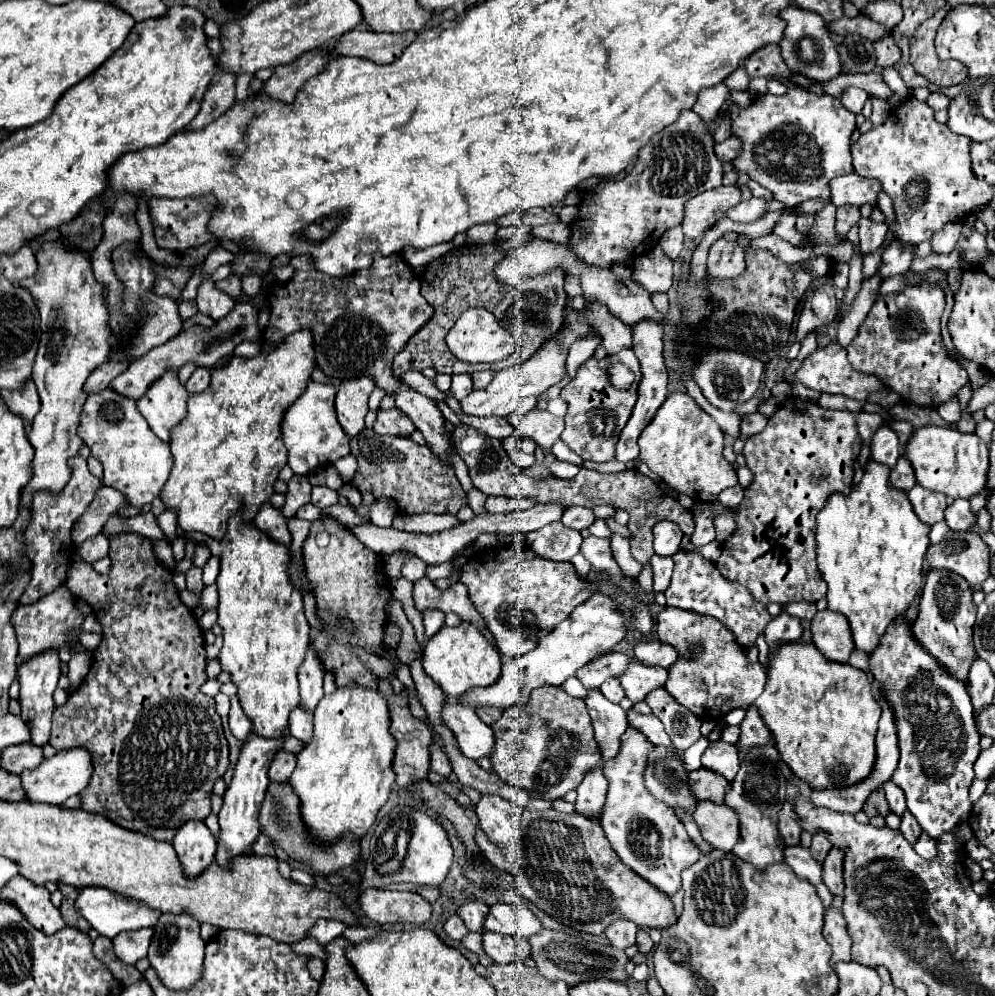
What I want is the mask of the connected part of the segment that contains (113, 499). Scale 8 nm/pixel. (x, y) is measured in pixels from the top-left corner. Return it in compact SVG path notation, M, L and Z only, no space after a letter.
M101 487L95 495L95 499L91 501L91 505L87 507L87 511L79 517L79 521L73 525L71 529L71 539L73 541L85 541L97 533L103 531L103 525L107 523L107 519L117 513L119 509L129 507L129 503L125 501L125 497L111 489L111 487Z

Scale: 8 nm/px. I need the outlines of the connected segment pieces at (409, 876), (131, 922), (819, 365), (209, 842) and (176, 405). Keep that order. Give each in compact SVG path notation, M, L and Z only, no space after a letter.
M413 807L407 817L413 825L413 831L411 831L411 841L409 841L409 849L407 849L407 857L403 859L403 865L399 867L399 871L391 873L391 875L367 877L365 881L367 881L369 887L385 887L389 883L403 883L403 881L437 887L445 881L445 877L449 873L449 867L453 865L453 847L451 847L447 831L423 807Z
M85 887L85 889L81 889L81 893L77 897L77 909L91 923L91 927L97 929L99 935L105 935L105 937L111 937L111 939L115 935L119 935L121 931L135 931L135 929L141 929L141 927L155 927L159 917L161 917L161 911L151 909L149 905L145 905L141 901L121 897L121 895L117 895L109 889L103 889L103 887Z
M829 343L827 347L821 347L821 349L813 351L809 357L805 357L801 361L801 367L795 371L795 379L819 393L833 393L833 395L839 393L839 395L845 395L845 397L851 397L857 401L865 401L871 393L885 389L885 385L879 377L855 371L847 361L847 351L839 343Z
M189 821L177 829L177 835L173 837L173 847L187 877L195 877L213 861L217 839L203 821Z
M163 375L153 387L137 401L141 415L147 419L153 433L165 443L171 441L171 429L177 427L187 415L187 389L179 383L177 375Z

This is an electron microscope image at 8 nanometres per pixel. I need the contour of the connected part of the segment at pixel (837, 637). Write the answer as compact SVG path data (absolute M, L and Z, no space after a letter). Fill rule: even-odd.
M829 609L819 611L811 621L811 633L813 633L815 647L829 661L839 661L839 663L849 661L849 655L855 649L855 643L845 615Z

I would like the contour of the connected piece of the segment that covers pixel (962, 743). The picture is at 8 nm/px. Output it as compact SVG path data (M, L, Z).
M907 617L895 619L887 633L883 635L881 643L875 647L875 651L869 655L869 671L875 677L875 683L881 689L883 699L889 703L889 707L895 713L895 727L899 737L899 749L901 759L897 765L897 771L893 773L893 781L901 785L905 791L907 807L915 815L915 819L921 823L921 829L933 835L933 839L939 839L941 833L951 831L957 825L957 819L965 815L969 817L971 801L969 801L969 787L973 783L973 765L979 757L979 731L973 719L973 705L967 693L967 685L959 679L955 679L913 635L913 621Z

